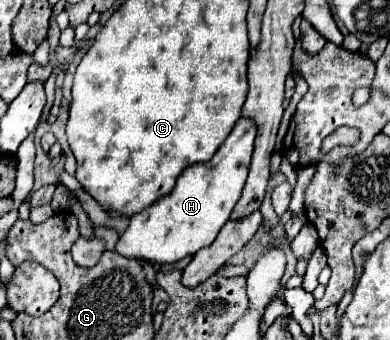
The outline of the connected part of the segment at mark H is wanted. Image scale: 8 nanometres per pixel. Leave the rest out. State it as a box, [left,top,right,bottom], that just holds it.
[115,119,255,265]

